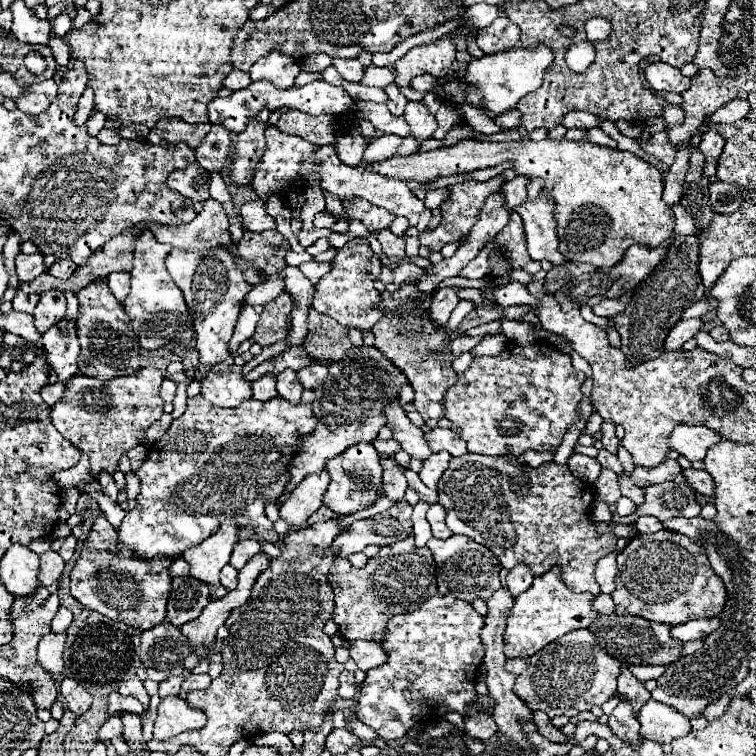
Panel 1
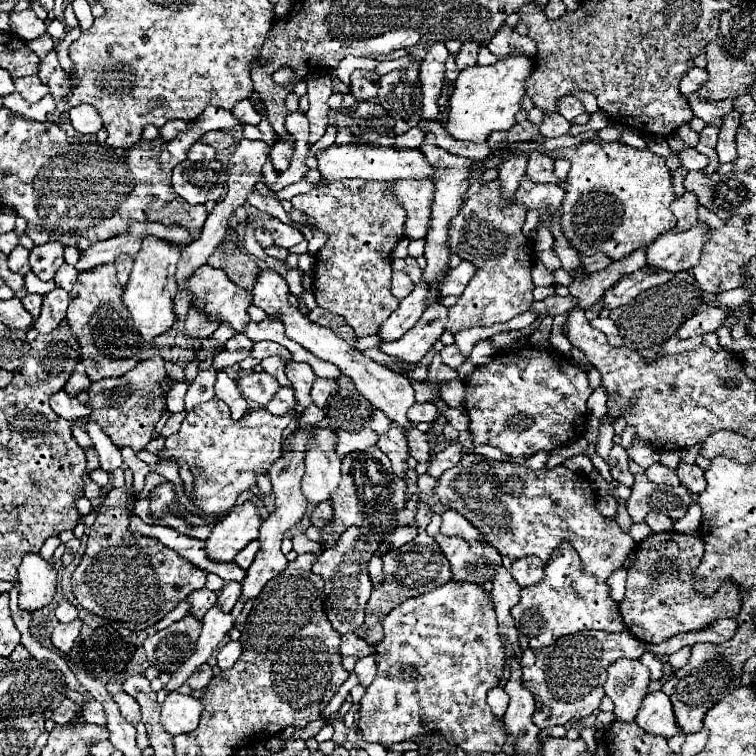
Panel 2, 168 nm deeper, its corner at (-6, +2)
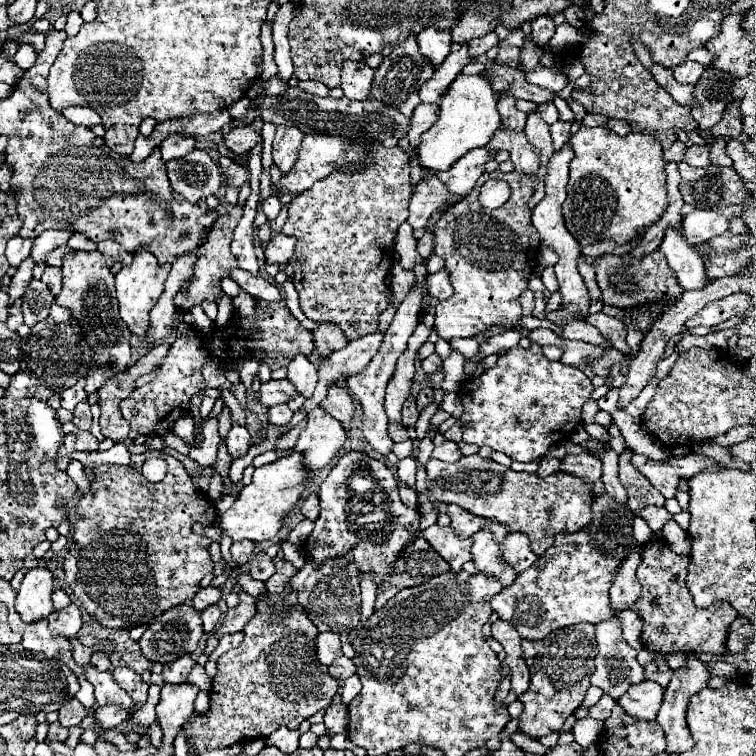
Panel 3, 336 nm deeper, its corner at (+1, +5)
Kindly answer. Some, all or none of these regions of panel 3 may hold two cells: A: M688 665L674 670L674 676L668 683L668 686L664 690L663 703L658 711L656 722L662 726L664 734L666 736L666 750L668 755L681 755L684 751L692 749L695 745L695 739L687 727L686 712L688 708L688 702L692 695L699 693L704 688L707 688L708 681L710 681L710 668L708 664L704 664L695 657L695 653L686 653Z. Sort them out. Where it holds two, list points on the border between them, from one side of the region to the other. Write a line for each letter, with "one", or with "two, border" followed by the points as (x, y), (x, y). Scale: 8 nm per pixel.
A: one

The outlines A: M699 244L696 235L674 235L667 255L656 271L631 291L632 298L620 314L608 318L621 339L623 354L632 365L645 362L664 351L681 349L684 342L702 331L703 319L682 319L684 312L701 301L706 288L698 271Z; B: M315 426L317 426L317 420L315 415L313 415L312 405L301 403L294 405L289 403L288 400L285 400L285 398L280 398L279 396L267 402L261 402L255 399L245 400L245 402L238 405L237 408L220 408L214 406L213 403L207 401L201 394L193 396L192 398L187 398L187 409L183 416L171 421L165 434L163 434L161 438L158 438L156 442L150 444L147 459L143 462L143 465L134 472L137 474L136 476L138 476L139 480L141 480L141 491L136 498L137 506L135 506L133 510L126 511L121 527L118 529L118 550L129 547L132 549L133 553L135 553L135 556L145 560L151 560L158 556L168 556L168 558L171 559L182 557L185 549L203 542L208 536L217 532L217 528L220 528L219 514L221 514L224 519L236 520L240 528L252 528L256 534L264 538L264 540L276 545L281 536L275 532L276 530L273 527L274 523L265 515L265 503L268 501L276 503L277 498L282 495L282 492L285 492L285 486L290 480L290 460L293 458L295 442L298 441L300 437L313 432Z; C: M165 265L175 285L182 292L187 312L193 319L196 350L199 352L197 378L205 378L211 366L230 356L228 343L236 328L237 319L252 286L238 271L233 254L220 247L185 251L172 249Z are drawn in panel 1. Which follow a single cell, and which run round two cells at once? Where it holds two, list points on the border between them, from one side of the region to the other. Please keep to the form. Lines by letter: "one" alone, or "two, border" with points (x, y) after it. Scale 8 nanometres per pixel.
A: two, border (682, 319), (668, 332), (663, 342), (664, 350)
B: one
C: one

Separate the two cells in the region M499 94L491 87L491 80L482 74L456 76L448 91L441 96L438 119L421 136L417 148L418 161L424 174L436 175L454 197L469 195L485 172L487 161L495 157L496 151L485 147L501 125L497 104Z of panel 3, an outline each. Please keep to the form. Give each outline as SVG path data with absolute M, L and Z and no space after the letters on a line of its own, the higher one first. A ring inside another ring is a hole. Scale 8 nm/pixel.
M459 73L456 80L449 84L445 95L441 96L436 123L421 136L417 154L418 161L425 170L424 174L434 175L448 171L468 151L487 145L502 122L498 114L498 102L499 94L491 87L491 80L487 76Z
M476 147L457 159L448 171L438 172L435 175L454 197L469 195L477 181L485 172L487 161L495 157L496 151L484 147Z

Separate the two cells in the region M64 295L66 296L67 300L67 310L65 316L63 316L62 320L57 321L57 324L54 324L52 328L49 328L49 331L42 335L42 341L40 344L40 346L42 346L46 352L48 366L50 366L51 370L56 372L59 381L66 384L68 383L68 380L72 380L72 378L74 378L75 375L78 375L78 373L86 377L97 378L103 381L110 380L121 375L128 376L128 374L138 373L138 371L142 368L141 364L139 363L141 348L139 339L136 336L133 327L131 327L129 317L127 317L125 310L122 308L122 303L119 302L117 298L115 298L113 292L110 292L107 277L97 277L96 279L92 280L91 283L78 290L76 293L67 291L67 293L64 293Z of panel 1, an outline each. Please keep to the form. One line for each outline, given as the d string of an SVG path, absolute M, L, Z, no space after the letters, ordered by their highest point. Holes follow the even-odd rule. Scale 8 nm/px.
M97 277L76 292L79 308L76 320L77 338L80 345L78 368L80 374L99 380L138 373L140 344L122 303L110 292L107 277Z
M75 292L64 293L67 300L67 310L62 320L57 321L49 331L42 335L40 346L46 352L47 364L56 372L61 383L68 383L80 373L76 320L78 315L78 300Z

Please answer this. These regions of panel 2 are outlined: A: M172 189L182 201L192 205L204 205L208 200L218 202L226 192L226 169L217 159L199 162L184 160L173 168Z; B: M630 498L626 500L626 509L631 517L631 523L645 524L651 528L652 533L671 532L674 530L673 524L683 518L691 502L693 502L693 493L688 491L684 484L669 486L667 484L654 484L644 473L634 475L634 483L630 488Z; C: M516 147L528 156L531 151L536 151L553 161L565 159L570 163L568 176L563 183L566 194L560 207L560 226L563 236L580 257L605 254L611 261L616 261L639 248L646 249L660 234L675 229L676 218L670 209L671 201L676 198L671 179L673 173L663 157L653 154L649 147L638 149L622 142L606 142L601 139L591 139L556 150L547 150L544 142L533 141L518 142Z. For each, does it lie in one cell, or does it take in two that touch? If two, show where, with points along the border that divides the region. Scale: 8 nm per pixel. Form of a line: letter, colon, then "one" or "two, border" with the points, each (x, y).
A: one
B: two, border (644, 520), (651, 511), (655, 511), (666, 514), (673, 523)
C: one

